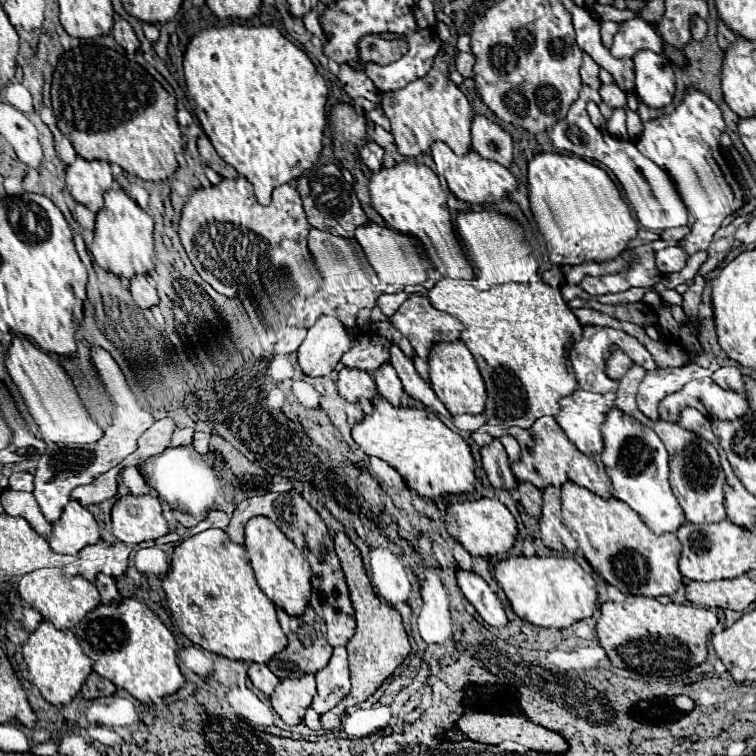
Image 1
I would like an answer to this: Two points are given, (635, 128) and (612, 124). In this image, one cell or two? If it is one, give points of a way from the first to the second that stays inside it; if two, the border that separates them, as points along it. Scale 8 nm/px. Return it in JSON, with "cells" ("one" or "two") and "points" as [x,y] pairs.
{"cells":"two","points":[[626,108],[626,126],[629,135],[632,137],[632,140]]}

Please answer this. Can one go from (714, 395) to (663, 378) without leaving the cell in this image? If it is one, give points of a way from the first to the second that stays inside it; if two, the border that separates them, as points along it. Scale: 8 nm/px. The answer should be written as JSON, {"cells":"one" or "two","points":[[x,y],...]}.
{"cells":"two","points":[[660,420],[660,415],[657,413],[658,406],[667,395],[680,391],[688,382],[709,377]]}

